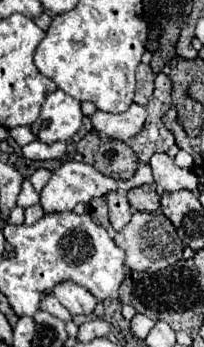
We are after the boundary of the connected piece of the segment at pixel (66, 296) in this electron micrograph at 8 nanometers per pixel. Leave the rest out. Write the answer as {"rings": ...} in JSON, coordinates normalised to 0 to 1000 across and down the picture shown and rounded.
{"rings":[[[299,813],[260,830],[260,853],[348,899],[348,905],[446,905],[475,859],[436,847],[407,824],[377,824],[368,813]]]}

